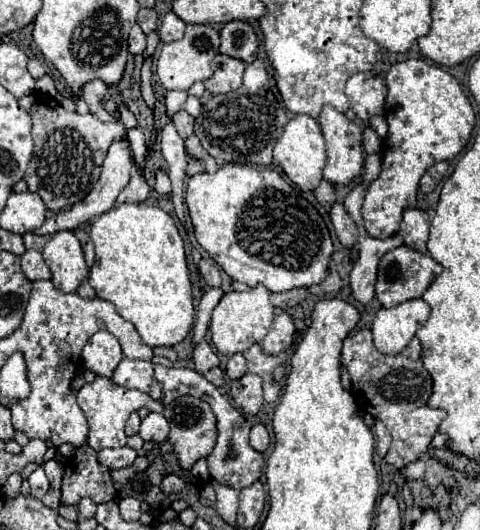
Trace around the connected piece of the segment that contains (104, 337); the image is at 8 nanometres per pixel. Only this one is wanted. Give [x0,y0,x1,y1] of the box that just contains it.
[82,332,122,378]

